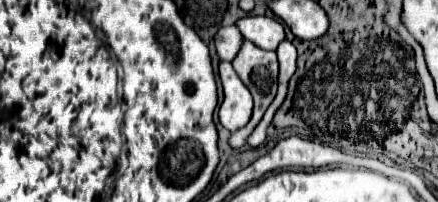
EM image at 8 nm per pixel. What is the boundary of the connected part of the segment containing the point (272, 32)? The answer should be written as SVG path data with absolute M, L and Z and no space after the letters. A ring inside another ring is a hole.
M247 16L237 22L245 40L251 40L255 46L263 50L277 50L277 46L285 40L285 30L281 22L269 16Z

